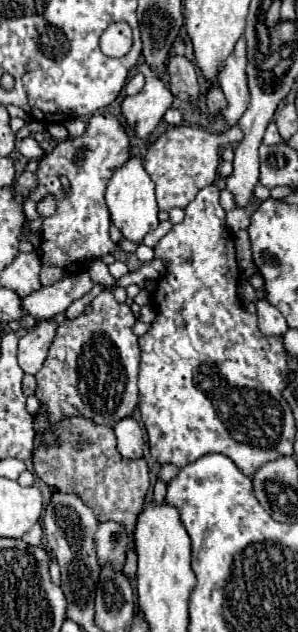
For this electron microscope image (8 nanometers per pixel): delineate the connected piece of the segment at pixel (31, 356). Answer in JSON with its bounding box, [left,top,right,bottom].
[18,321,56,375]

